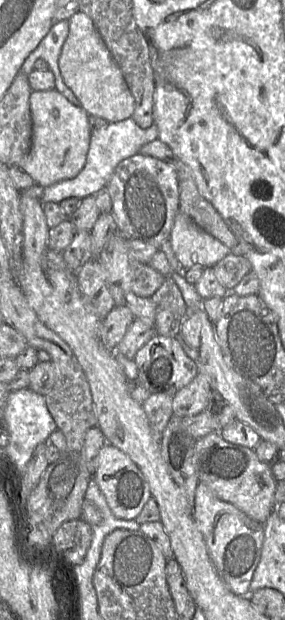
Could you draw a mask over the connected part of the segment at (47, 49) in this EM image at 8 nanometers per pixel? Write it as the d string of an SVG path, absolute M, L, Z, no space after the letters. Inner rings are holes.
M68 20L54 22L46 36L42 39L37 48L25 59L21 72L27 76L34 70L34 62L41 58L49 65L49 70L57 71L61 74L59 68L59 57L62 47L66 41L70 30Z

